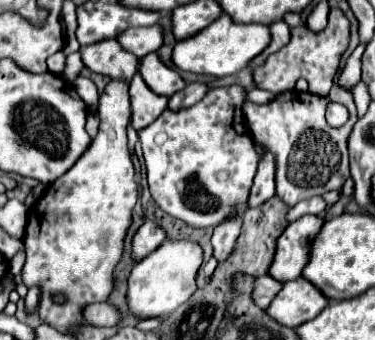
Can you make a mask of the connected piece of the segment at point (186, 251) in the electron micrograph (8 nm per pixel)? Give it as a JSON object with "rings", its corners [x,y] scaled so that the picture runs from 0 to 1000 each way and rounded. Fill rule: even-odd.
{"rings":[[[440,703],[440,715],[371,768],[344,809],[339,891],[360,932],[397,938],[424,926],[456,926],[525,856],[525,803],[541,779],[541,732],[520,709]]]}

